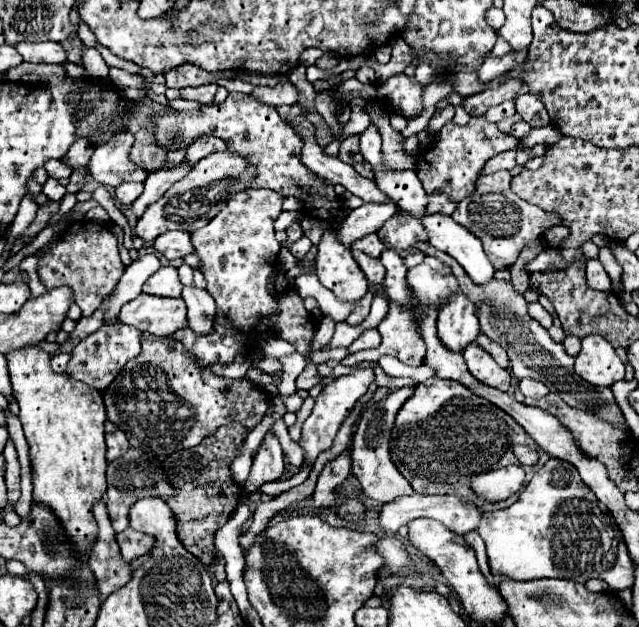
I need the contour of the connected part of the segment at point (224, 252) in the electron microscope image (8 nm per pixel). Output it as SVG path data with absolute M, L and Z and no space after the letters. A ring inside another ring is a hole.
M249 188L241 194L233 194L221 214L207 226L191 232L195 254L201 260L199 270L207 280L207 292L215 298L217 314L213 332L199 336L185 326L175 330L171 338L179 340L187 352L197 358L199 366L229 364L235 356L257 348L261 336L275 334L273 316L279 314L279 298L267 286L281 250L281 244L275 240L273 224L283 210L283 200L285 198L275 190ZM249 332L255 332L253 340L249 340Z

